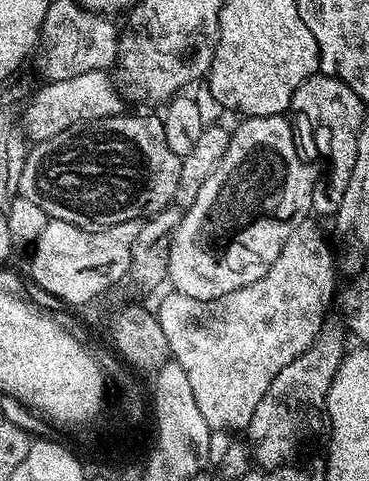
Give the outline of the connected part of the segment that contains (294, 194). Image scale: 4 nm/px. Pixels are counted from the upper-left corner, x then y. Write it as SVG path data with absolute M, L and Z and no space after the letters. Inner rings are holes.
M284 114L258 116L257 118L245 117L241 121L244 123L237 130L233 129L231 131L226 156L222 156L222 160L214 168L210 180L206 180L206 184L202 184L202 192L198 192L198 200L194 200L194 204L190 209L183 211L180 223L176 226L176 232L172 236L172 248L170 250L170 260L168 261L168 282L175 293L185 294L198 300L214 300L218 296L234 292L246 284L254 284L254 280L266 276L270 264L274 264L274 260L278 260L286 240L294 232L297 221L307 215L304 213L312 206L312 189L316 186L316 170L312 166L307 166L300 159L300 154L296 151L296 138L292 135L292 126L286 119L287 117Z

